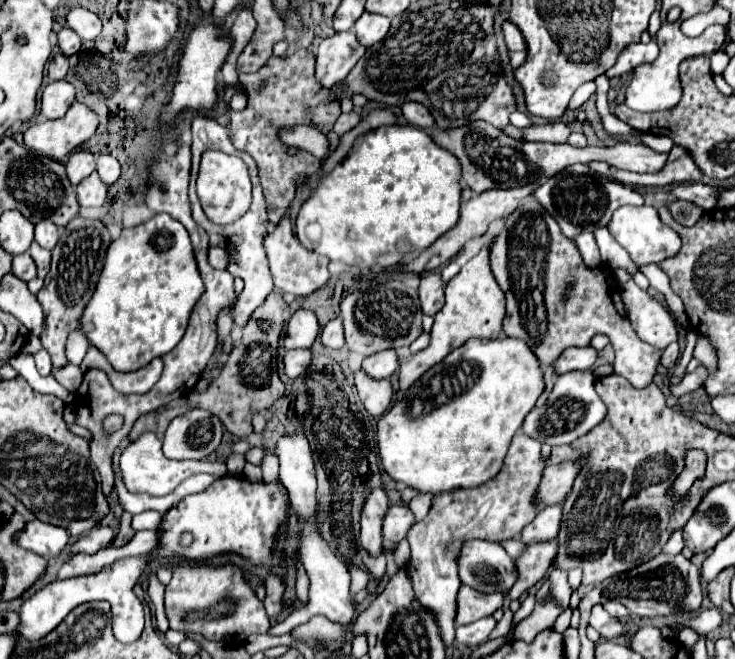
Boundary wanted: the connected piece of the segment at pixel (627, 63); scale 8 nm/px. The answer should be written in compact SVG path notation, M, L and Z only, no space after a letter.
M651 40L649 44L629 44L627 48L623 48L623 52L619 54L617 62L605 72L609 78L613 76L621 76L631 72L635 66L645 64L645 62L653 62L659 56L659 48L657 44Z

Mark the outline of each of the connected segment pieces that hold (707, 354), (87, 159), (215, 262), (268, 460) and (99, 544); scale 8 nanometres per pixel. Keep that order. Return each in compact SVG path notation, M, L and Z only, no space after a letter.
M697 336L695 350L693 350L693 358L697 358L699 364L707 368L709 374L715 374L717 356L715 356L715 348L711 348L711 340L707 340L705 336Z
M87 150L75 152L67 158L67 176L73 186L77 186L83 178L87 178L95 170L95 156Z
M219 246L209 248L209 264L213 268L225 270L227 268L227 250L225 248L219 248Z
M263 448L265 456L263 456L263 462L261 462L261 470L263 470L263 480L265 482L275 482L277 480L277 472L279 472L279 464L277 464L277 456L269 450L269 448Z
M99 526L99 528L93 528L91 532L83 534L73 546L71 546L71 554L75 552L85 552L85 554L95 554L97 550L105 548L111 544L113 540L113 528L111 526Z

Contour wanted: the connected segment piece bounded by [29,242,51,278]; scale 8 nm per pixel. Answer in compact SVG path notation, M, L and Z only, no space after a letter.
M31 244L29 248L29 254L33 256L35 264L37 264L37 270L39 270L39 278L45 278L47 272L49 272L49 262L51 262L51 252L47 252L45 248L39 248L39 244Z

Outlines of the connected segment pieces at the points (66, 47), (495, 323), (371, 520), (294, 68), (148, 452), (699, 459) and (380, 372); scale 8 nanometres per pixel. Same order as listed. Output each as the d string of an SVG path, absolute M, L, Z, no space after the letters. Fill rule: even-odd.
M65 26L65 28L59 32L59 50L61 50L65 56L73 56L73 54L79 52L79 48L81 48L81 38L77 36L75 30L71 30L71 28Z
M483 246L483 250L475 258L471 258L455 278L449 280L445 288L445 304L435 314L429 346L401 360L401 368L399 368L401 390L409 390L411 384L415 384L419 376L423 376L423 372L435 366L439 360L443 360L451 350L459 348L465 340L499 338L503 316L505 316L505 296L489 270L489 246Z
M375 488L367 498L361 512L361 546L373 556L379 558L385 554L383 544L383 516L387 514L389 500L383 488Z
M297 50L295 54L287 56L287 58L277 58L277 56L271 56L267 60L267 64L259 70L259 72L253 72L253 74L239 74L239 82L249 90L249 104L243 112L229 112L231 116L231 130L235 132L233 136L233 146L237 150L243 150L247 152L255 162L257 162L257 168L259 168L259 180L261 180L261 188L263 188L263 194L265 194L265 200L267 200L267 212L269 212L269 224L277 224L279 218L283 216L283 212L287 210L287 206L293 202L295 198L295 190L297 190L297 184L295 184L295 178L299 174L307 174L307 176L313 176L321 162L317 158L313 158L313 154L305 152L305 150L299 150L295 156L289 156L287 154L287 146L283 146L279 140L277 140L277 128L279 126L293 126L293 124L311 124L311 126L317 126L321 132L329 132L335 124L335 120L339 118L339 102L331 102L329 100L329 90L323 88L321 84L317 84L315 80L315 56L311 50ZM265 82L265 88L261 92L257 92L257 88Z
M143 434L135 442L131 442L123 454L121 454L121 472L123 472L123 484L129 492L135 494L149 494L149 496L165 496L171 494L185 478L193 474L215 474L225 476L227 468L223 462L207 462L207 460L169 460L161 452L161 438L157 434Z
M691 450L687 452L685 456L685 468L683 472L675 478L675 484L671 484L671 492L669 492L669 498L679 502L681 496L685 496L691 488L691 484L695 480L701 480L703 478L703 472L705 472L705 466L707 466L707 454L705 452L699 452L699 450Z
M383 350L363 360L363 370L373 378L389 378L399 368L399 358L395 350Z

